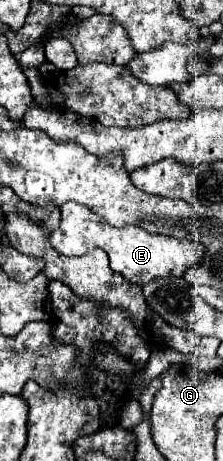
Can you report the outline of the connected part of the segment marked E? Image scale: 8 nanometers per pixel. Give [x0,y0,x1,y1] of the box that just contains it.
[50,201,204,285]

